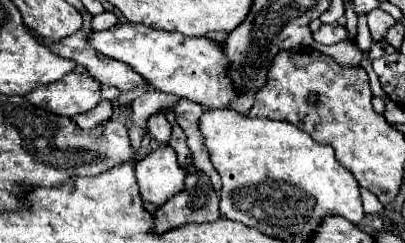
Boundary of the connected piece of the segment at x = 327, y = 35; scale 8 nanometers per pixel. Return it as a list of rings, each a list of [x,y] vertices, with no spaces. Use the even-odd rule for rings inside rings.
[[[323,24],[319,30],[313,32],[313,40],[317,44],[325,44],[325,46],[337,44],[345,38],[349,38],[349,34],[347,34],[345,26],[341,26],[341,24]]]

